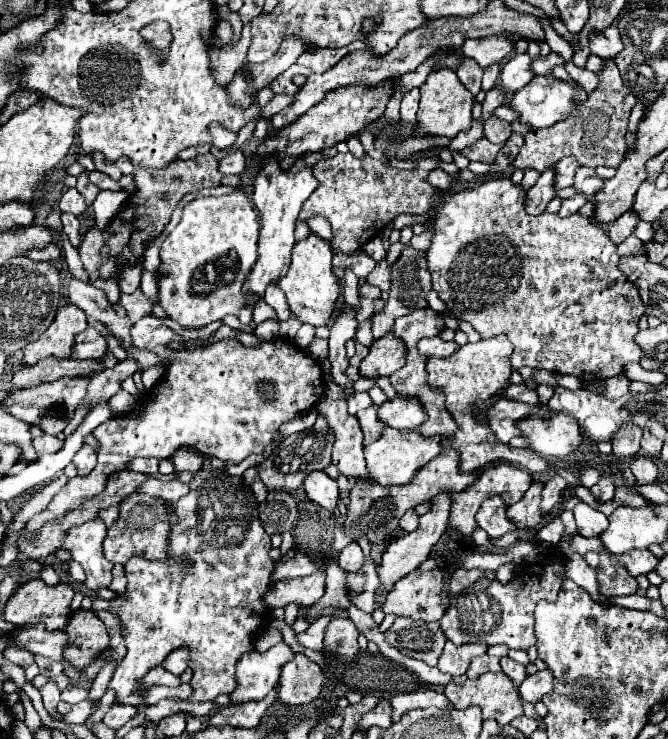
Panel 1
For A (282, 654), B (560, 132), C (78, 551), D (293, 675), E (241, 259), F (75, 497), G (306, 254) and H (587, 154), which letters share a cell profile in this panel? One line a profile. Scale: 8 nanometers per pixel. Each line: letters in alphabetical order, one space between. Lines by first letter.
A
B H
C
D
E
F
G

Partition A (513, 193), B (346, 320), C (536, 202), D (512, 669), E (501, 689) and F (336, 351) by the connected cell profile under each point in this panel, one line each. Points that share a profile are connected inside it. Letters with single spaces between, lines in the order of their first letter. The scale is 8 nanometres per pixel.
A
B F
C
D
E

